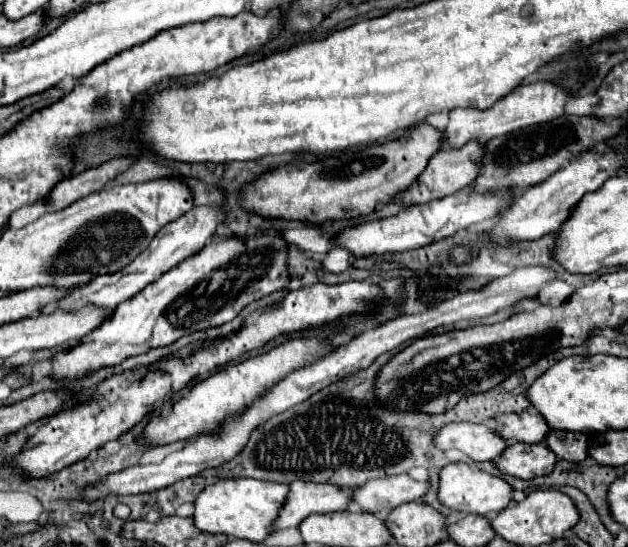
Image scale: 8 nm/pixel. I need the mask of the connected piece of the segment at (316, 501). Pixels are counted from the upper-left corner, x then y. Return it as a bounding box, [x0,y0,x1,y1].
[274,480,352,530]

